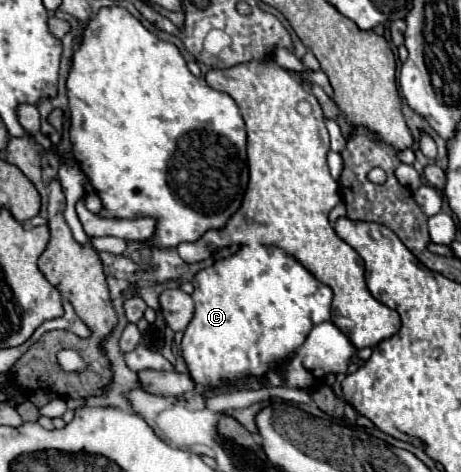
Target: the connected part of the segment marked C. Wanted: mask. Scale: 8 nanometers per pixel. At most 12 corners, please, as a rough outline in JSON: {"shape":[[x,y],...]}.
{"shape":[[280,247],[199,271],[188,409],[264,375],[330,321],[330,287]]}

